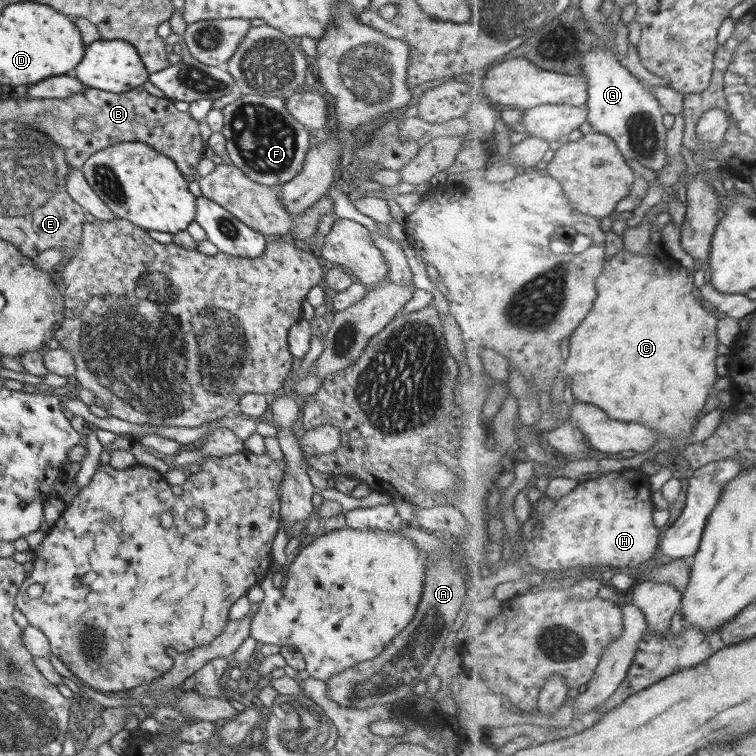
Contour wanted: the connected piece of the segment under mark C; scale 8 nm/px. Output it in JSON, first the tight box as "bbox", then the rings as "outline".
{"bbox":[566,231,720,450],"outline":[[[653,231],[651,232],[651,242],[650,242],[650,251],[649,255],[635,255],[631,252],[624,251],[622,249],[621,252],[618,252],[611,258],[607,259],[604,271],[598,276],[598,289],[599,294],[598,298],[599,300],[595,299],[594,306],[591,307],[591,316],[587,316],[587,320],[583,320],[583,324],[581,326],[578,326],[577,330],[573,332],[571,335],[569,341],[569,353],[570,356],[566,359],[566,370],[567,374],[571,377],[571,390],[573,392],[573,396],[577,402],[581,403],[589,403],[594,404],[595,406],[598,406],[599,408],[602,408],[605,410],[605,412],[609,415],[609,418],[612,418],[613,420],[622,420],[623,422],[640,422],[641,424],[646,424],[649,428],[654,428],[658,434],[660,434],[661,440],[671,440],[672,448],[669,448],[668,450],[679,448],[680,446],[683,446],[683,444],[690,444],[689,440],[691,440],[691,434],[693,434],[693,430],[695,430],[695,426],[699,424],[699,414],[701,414],[701,410],[705,408],[705,404],[707,404],[707,397],[709,394],[711,394],[713,389],[713,384],[717,382],[717,379],[720,378],[719,375],[717,375],[717,356],[719,356],[719,352],[717,352],[717,346],[719,346],[719,337],[718,337],[718,319],[715,317],[715,311],[713,311],[710,307],[708,307],[699,297],[697,290],[695,289],[695,286],[693,286],[693,277],[692,275],[689,275],[689,273],[686,273],[684,269],[681,268],[681,266],[675,262],[672,258],[670,258],[667,255],[667,252],[663,249],[663,245],[661,245],[661,231]]]}

